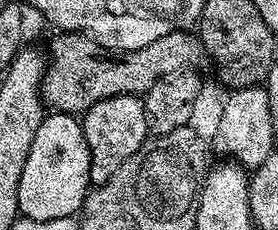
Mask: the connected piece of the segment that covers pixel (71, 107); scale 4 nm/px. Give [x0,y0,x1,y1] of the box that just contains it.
[41,30,201,114]

